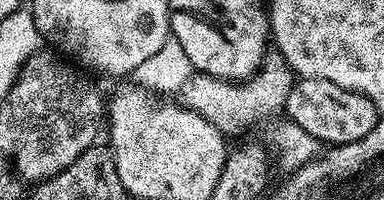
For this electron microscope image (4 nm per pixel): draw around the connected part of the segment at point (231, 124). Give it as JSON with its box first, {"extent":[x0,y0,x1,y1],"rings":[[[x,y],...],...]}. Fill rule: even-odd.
{"extent":[181,53,297,135],"rings":[[[278,53],[264,54],[261,66],[263,68],[244,83],[231,83],[235,81],[218,75],[193,74],[181,90],[182,106],[205,117],[205,121],[227,135],[251,127],[262,119],[273,118],[286,108],[289,89],[293,89],[297,76]]]}

